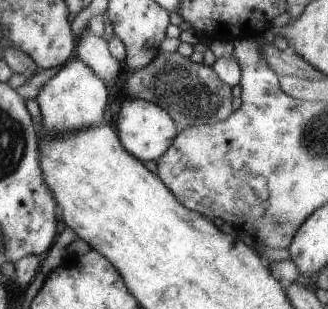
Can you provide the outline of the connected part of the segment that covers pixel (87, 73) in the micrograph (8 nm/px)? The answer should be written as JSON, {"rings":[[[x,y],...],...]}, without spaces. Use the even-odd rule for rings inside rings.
{"rings":[[[75,57],[69,58],[65,67],[44,83],[34,100],[39,106],[42,135],[51,138],[97,126],[107,105],[107,89],[103,80],[81,59]]]}

